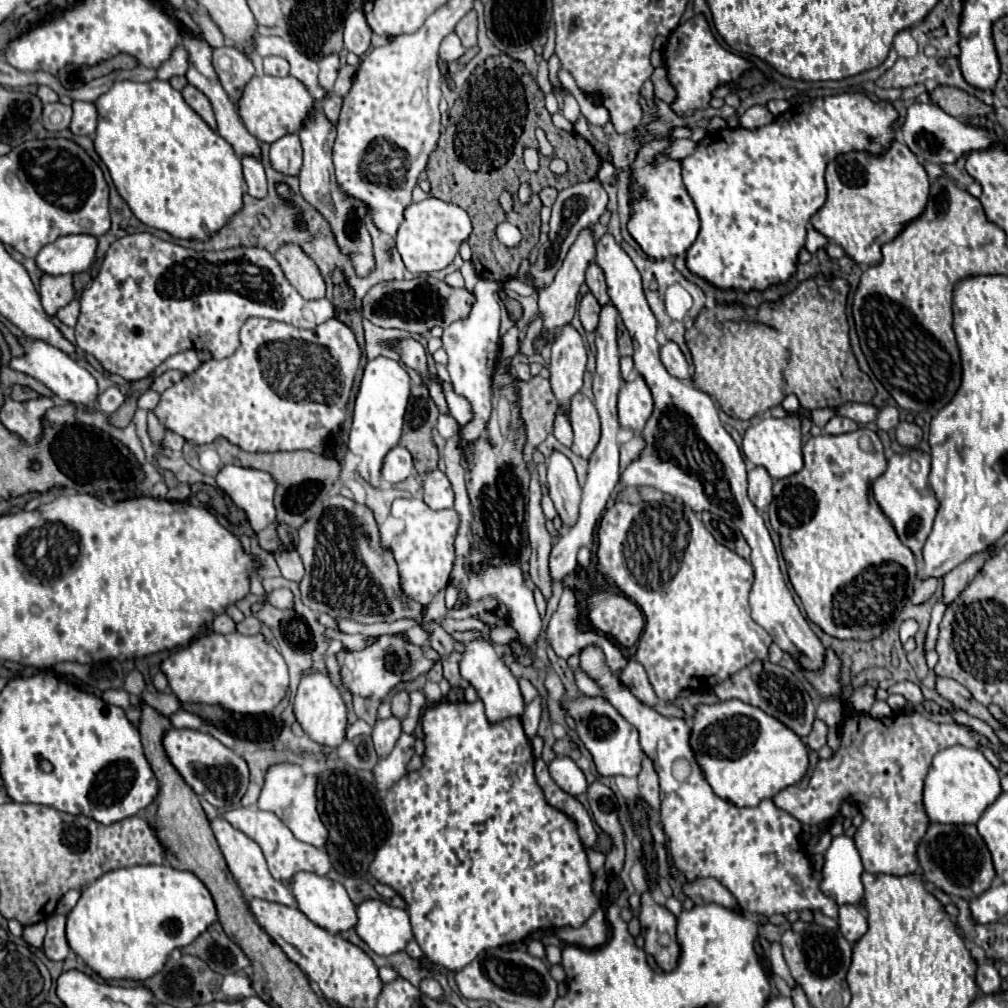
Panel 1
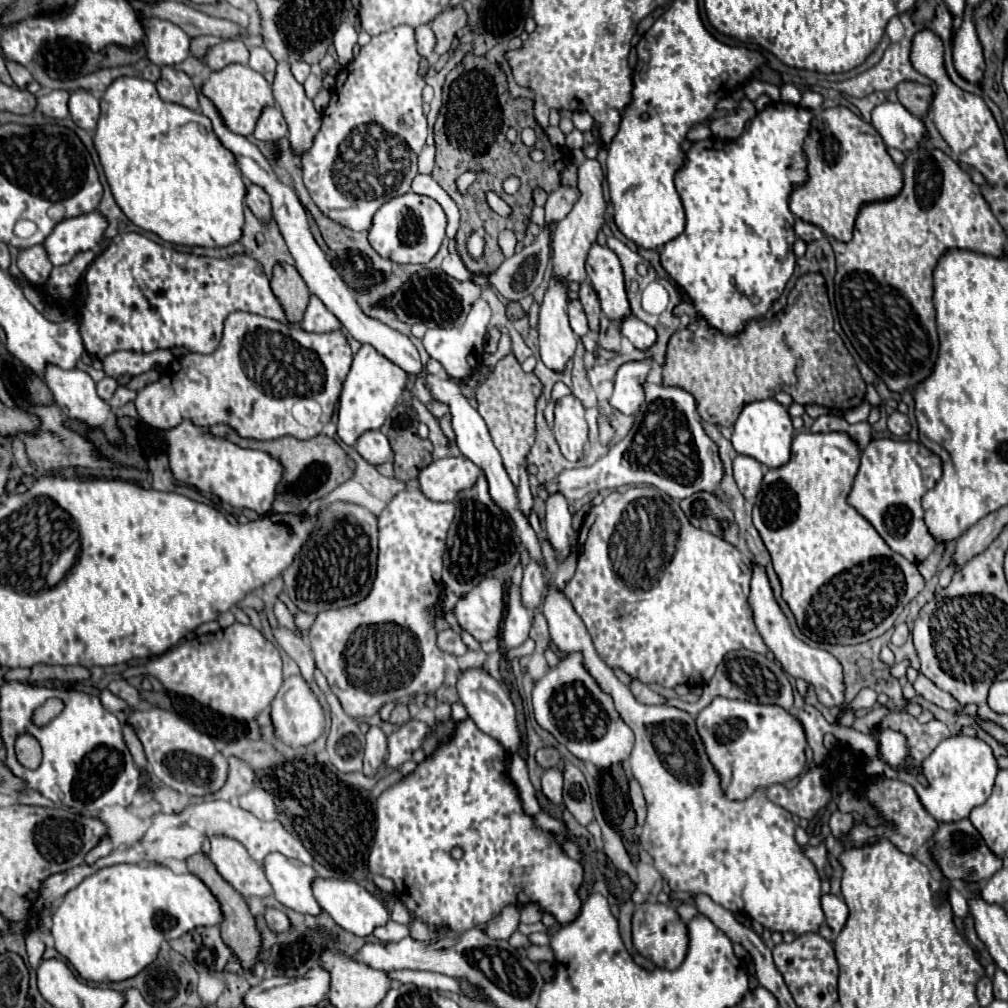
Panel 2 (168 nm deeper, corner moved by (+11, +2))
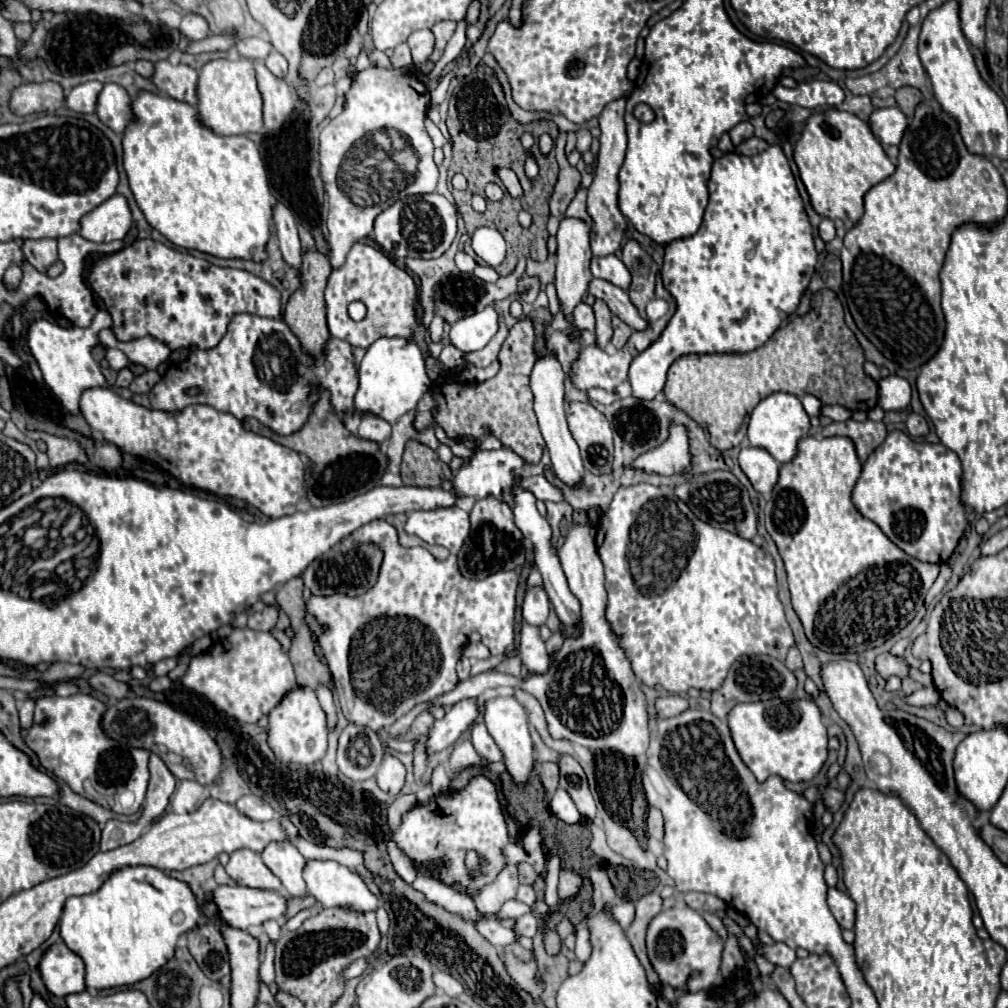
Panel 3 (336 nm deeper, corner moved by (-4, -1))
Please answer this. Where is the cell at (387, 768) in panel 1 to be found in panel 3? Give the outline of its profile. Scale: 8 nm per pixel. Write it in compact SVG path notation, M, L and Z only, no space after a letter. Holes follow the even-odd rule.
M462 699L458 701L444 719L436 721L434 727L428 733L428 753L438 753L446 747L450 747L464 731L468 731L476 717L478 717L478 699Z

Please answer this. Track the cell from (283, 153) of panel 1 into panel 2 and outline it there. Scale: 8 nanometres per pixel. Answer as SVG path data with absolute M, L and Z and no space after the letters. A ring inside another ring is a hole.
M265 108L259 122L257 122L253 136L257 140L263 140L263 142L277 142L279 138L285 138L287 136L287 124L283 120L281 110L279 108Z

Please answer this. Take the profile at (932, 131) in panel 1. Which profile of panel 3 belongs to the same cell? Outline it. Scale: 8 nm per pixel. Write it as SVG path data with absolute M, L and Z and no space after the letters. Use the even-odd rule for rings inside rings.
M898 107L874 109L868 123L882 145L898 145L908 125L904 113Z

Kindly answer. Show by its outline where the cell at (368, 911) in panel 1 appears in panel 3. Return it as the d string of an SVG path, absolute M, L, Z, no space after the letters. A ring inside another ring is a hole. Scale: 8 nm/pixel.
M306 861L304 881L310 895L314 895L324 907L376 911L376 895L370 893L356 873L336 861Z

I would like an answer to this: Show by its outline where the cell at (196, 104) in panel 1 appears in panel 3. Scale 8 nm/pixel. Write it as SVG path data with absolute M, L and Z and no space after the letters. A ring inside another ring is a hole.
M158 61L154 63L154 75L150 81L168 97L176 101L184 101L190 105L196 105L196 81L198 71L188 65L172 65L170 61Z

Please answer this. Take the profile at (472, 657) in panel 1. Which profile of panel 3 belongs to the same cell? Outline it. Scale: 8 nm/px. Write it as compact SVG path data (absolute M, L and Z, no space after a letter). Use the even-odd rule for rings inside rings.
M496 697L492 701L486 703L486 727L490 737L494 739L494 743L500 747L502 757L504 757L504 765L506 771L510 773L512 781L516 787L526 787L530 777L532 777L532 767L534 767L534 751L532 751L532 739L528 733L528 717L524 707L512 697Z

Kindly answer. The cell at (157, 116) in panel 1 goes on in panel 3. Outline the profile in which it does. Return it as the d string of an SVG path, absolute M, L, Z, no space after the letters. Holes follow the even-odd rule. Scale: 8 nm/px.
M142 91L132 101L136 123L124 131L124 169L148 223L170 243L220 259L264 261L272 223L272 195L264 163L246 135L220 137L202 127L196 109Z

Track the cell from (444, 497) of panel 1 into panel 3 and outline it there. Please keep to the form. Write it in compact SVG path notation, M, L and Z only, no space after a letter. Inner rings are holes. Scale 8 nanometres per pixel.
M500 447L496 451L476 449L470 461L464 463L458 469L458 473L452 477L454 493L460 497L474 497L474 499L484 499L488 495L500 495L502 489L512 487L514 479L518 479L524 473L524 467L526 467L526 461L518 453L512 453L512 449L508 447Z

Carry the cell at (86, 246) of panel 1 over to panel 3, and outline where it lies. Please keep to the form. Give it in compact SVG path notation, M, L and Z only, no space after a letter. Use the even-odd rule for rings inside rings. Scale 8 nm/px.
M114 193L96 209L82 217L80 235L94 243L124 239L132 225L132 213L124 195Z

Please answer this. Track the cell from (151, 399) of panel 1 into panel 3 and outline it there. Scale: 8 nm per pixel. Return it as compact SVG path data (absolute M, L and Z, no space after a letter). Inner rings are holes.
M98 311L92 325L86 327L86 329L80 329L80 327L72 327L72 329L64 329L64 327L58 327L50 321L34 321L28 329L28 345L30 345L30 351L34 355L34 359L38 361L40 369L42 369L42 375L46 377L46 383L48 387L52 389L52 393L62 401L62 405L74 413L74 415L80 415L80 395L86 391L86 389L92 389L92 387L108 387L112 391L116 391L118 395L122 395L124 399L130 399L132 393L130 389L120 389L120 387L110 387L106 383L106 377L104 373L100 371L100 365L92 359L92 347L98 343L98 331L104 329L104 327L112 327L112 317L108 311Z

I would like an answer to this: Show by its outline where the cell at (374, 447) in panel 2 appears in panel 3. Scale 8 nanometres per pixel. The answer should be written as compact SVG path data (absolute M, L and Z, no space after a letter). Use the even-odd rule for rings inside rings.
M362 413L362 421L358 425L358 435L362 439L372 439L376 443L384 443L390 437L390 423L382 417L372 417L372 413Z

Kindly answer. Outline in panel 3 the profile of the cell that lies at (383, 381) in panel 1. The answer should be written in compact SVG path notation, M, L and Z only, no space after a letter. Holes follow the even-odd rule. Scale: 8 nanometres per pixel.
M380 337L368 347L358 367L358 391L354 397L354 407L358 413L370 411L388 423L394 423L400 419L400 415L412 411L430 387L432 381L426 375L424 357L416 341L404 337Z

